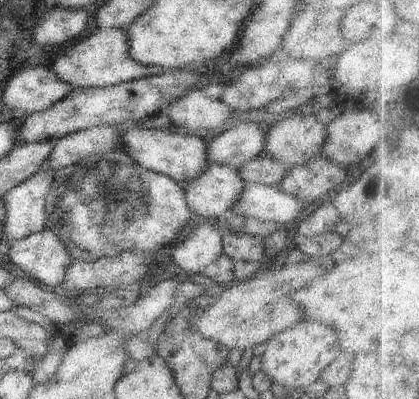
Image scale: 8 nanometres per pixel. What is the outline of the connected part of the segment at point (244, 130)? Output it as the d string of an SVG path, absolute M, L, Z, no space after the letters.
M258 119L258 122L236 124L236 127L222 131L207 144L207 162L237 168L252 160L256 155L263 154L266 128L267 122Z

